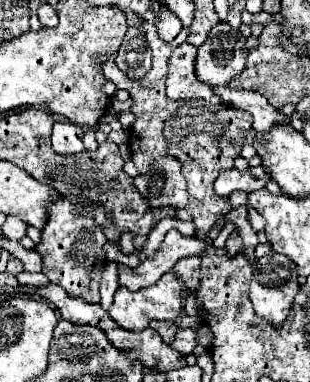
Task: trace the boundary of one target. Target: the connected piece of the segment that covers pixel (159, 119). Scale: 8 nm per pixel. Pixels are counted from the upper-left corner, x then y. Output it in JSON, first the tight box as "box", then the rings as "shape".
{"box":[102,22,252,238],"shape":[[[144,22],[142,30],[146,32],[146,40],[152,48],[152,68],[146,74],[146,78],[142,82],[132,82],[124,78],[113,57],[102,64],[102,74],[106,74],[106,80],[114,82],[116,88],[126,88],[132,96],[134,104],[130,112],[136,116],[136,120],[130,130],[130,150],[132,150],[132,162],[136,164],[138,172],[140,174],[146,172],[148,158],[156,158],[164,154],[176,156],[182,162],[182,174],[188,182],[188,192],[190,192],[188,212],[198,228],[196,236],[206,238],[208,230],[216,224],[216,220],[232,212],[230,200],[214,194],[214,180],[218,178],[220,172],[234,166],[234,158],[240,156],[244,136],[252,128],[252,118],[250,114],[224,104],[208,104],[202,100],[188,100],[188,102],[168,100],[164,92],[168,58],[176,46],[186,41],[189,29],[183,27],[174,42],[170,44],[160,40],[156,26],[152,22]]]}

